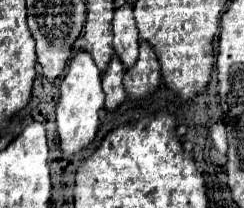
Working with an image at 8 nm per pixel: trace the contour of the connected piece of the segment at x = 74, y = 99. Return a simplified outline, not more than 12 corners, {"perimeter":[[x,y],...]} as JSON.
{"perimeter":[[88,51],[66,65],[56,107],[68,159],[96,137],[104,105]]}

